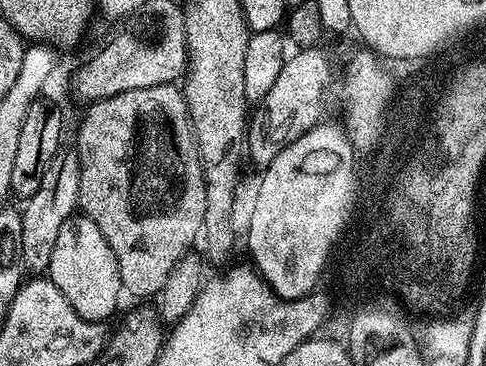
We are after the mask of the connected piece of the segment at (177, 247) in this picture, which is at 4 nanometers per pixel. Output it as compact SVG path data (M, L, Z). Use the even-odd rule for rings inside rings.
M162 84L161 86L149 86L141 90L125 90L121 94L113 94L104 100L97 100L86 105L87 113L79 124L79 202L78 211L89 219L105 234L105 242L113 250L117 258L117 270L119 271L119 283L124 293L132 292L135 296L154 297L165 286L169 274L184 257L192 250L191 243L200 239L203 231L203 219L206 206L206 180L203 177L203 166L200 160L198 142L195 131L192 128L190 112L187 109L186 98L175 84Z

